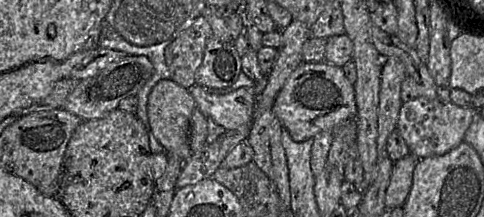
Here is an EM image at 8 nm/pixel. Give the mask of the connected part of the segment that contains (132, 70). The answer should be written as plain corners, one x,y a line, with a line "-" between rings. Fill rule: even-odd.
127,56
115,61
96,75
77,82
62,108
80,117
82,121
102,118
117,109
123,99
136,96
151,78
153,68
152,62
146,56

